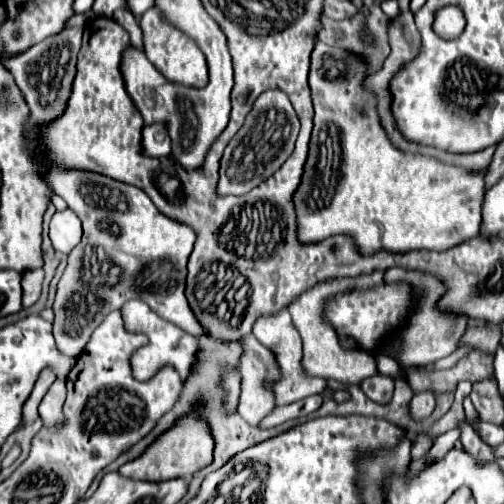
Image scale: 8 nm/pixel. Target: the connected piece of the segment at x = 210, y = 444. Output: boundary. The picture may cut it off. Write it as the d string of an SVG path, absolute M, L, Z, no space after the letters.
M200 404L180 420L176 420L166 432L162 432L138 458L120 466L120 476L134 478L134 480L148 480L148 482L162 482L170 478L190 478L200 468L212 462L214 452L214 436L210 436L210 426L202 420Z

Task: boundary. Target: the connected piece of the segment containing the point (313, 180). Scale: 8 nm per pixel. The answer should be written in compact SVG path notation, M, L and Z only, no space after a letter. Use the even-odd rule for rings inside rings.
M314 40L314 52L310 54L310 88L312 88L312 102L314 102L314 112L316 112L314 114L314 130L312 130L312 138L310 138L310 152L308 152L308 160L306 160L306 166L304 166L302 182L300 182L298 190L294 192L298 242L302 242L302 244L318 244L318 242L322 242L322 240L326 240L330 236L344 234L344 236L352 238L352 242L356 244L356 248L358 248L358 252L362 256L374 256L380 250L394 252L394 254L406 254L406 252L412 252L412 250L444 252L444 250L450 250L450 248L454 248L454 246L470 240L470 238L476 238L478 230L480 230L480 222L482 222L480 208L482 208L482 200L484 200L484 172L480 172L480 174L468 174L462 168L446 166L446 164L440 164L440 162L436 162L432 158L426 158L426 156L420 156L420 154L400 152L398 148L394 148L390 144L390 140L386 138L386 132L382 130L380 122L378 122L378 116L376 116L376 110L374 110L374 98L368 92L362 90L362 80L364 80L364 66L354 56L346 54L340 48L324 46L324 42ZM326 126L336 126L336 130L338 130L338 146L340 146L340 150L334 150L334 162L332 162L330 168L328 168L328 150L326 150L328 140L320 138L320 132Z

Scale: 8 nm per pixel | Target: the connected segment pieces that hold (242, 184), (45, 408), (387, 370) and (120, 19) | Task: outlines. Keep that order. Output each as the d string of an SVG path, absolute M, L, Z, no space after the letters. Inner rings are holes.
M268 90L256 98L256 106L246 116L244 126L230 140L230 144L226 146L224 156L220 160L218 194L250 192L254 186L258 186L262 180L266 180L270 174L274 174L282 166L282 162L292 154L300 124L298 124L296 114L292 114L292 110L288 110L288 106L282 106L278 102L290 102L282 90ZM278 112L282 112L280 118L284 118L284 122L288 124L286 128L280 128L280 130L284 130L280 134L278 134Z
M66 376L56 378L40 402L40 416L42 416L44 426L54 426L62 422L64 398L66 398Z
M378 356L376 358L376 363L377 370L383 375L392 377L403 373L402 368L398 366L398 363L391 357Z
M118 9L114 12L113 18L125 29L127 29L131 43L144 51L142 42L142 30L136 17L129 11Z

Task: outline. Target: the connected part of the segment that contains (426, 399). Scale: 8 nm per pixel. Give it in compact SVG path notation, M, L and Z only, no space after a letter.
M430 392L414 394L408 404L408 416L412 420L424 420L434 412L434 396Z

